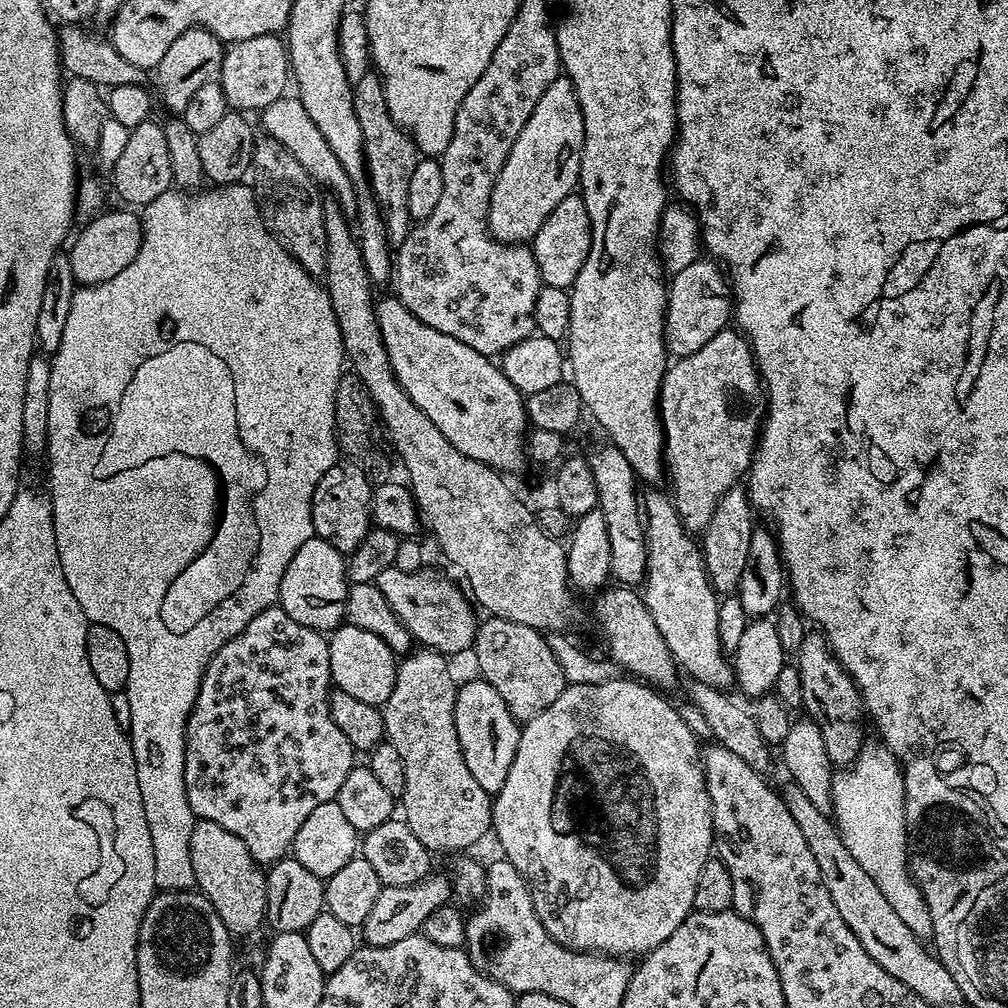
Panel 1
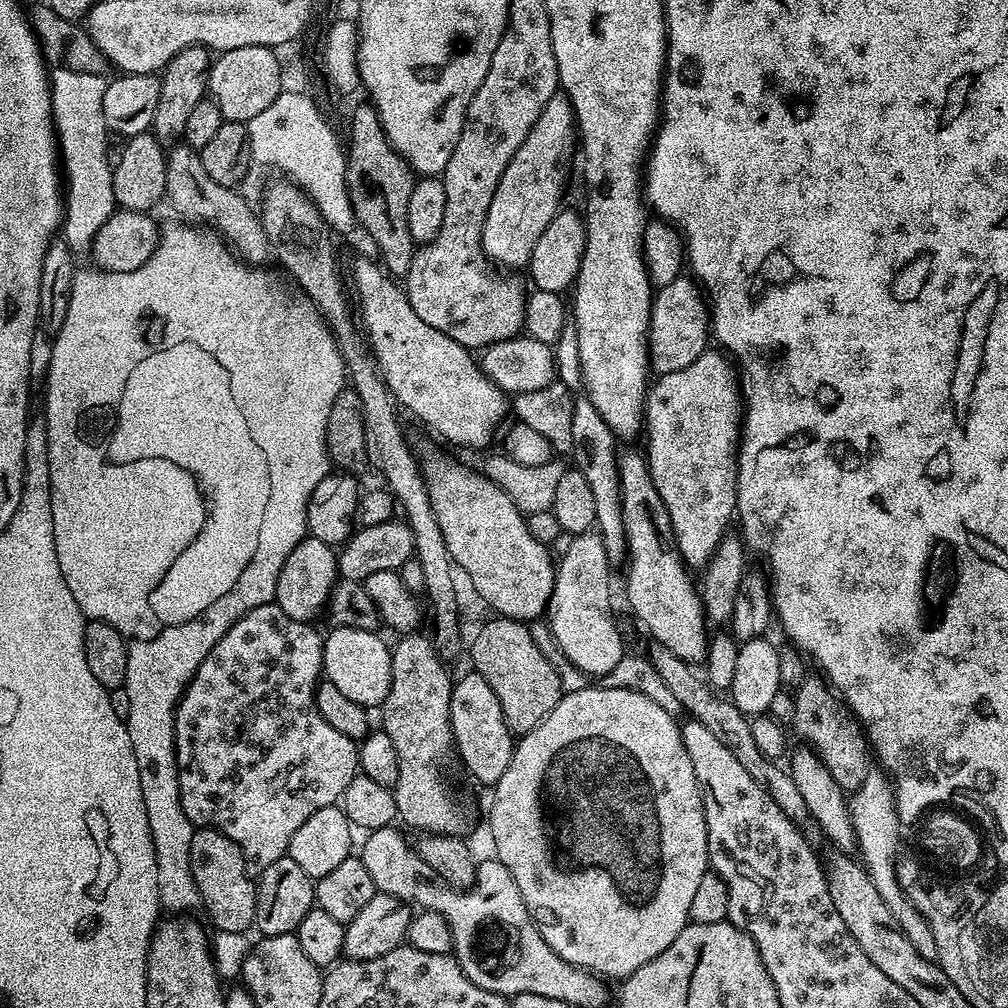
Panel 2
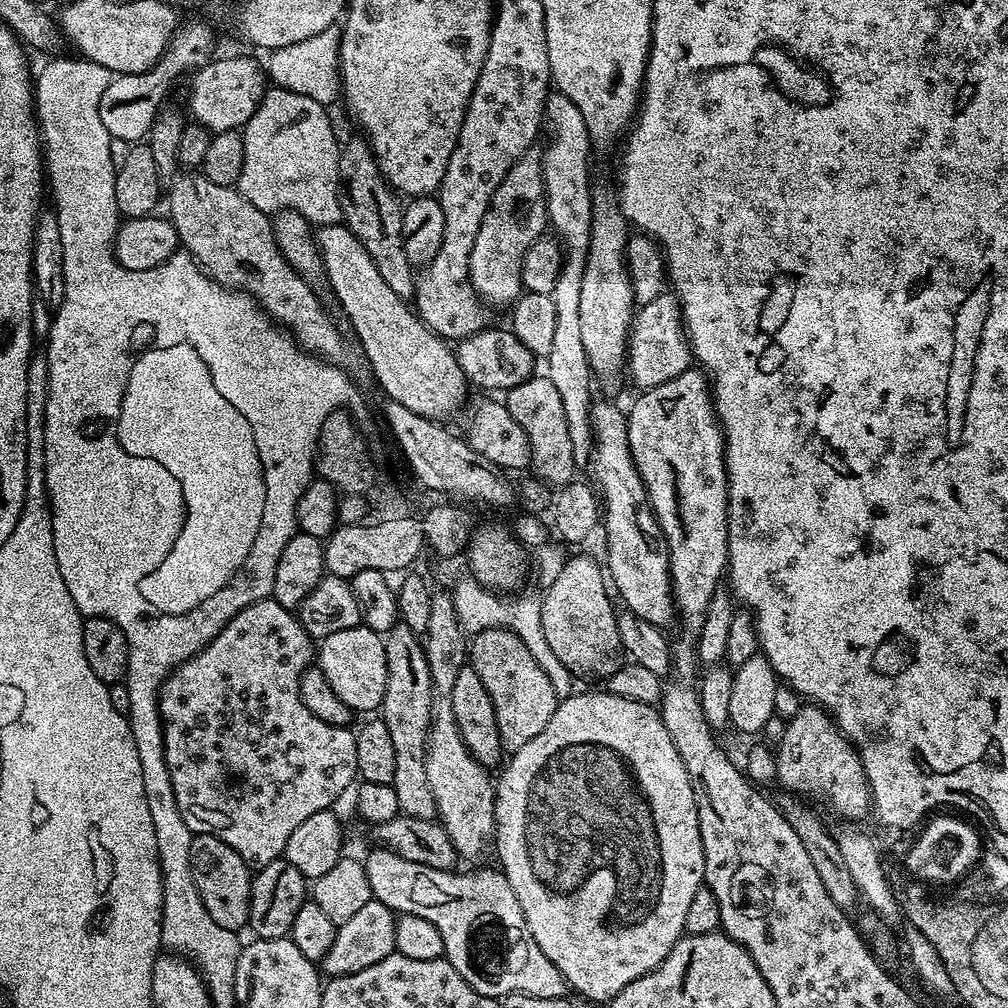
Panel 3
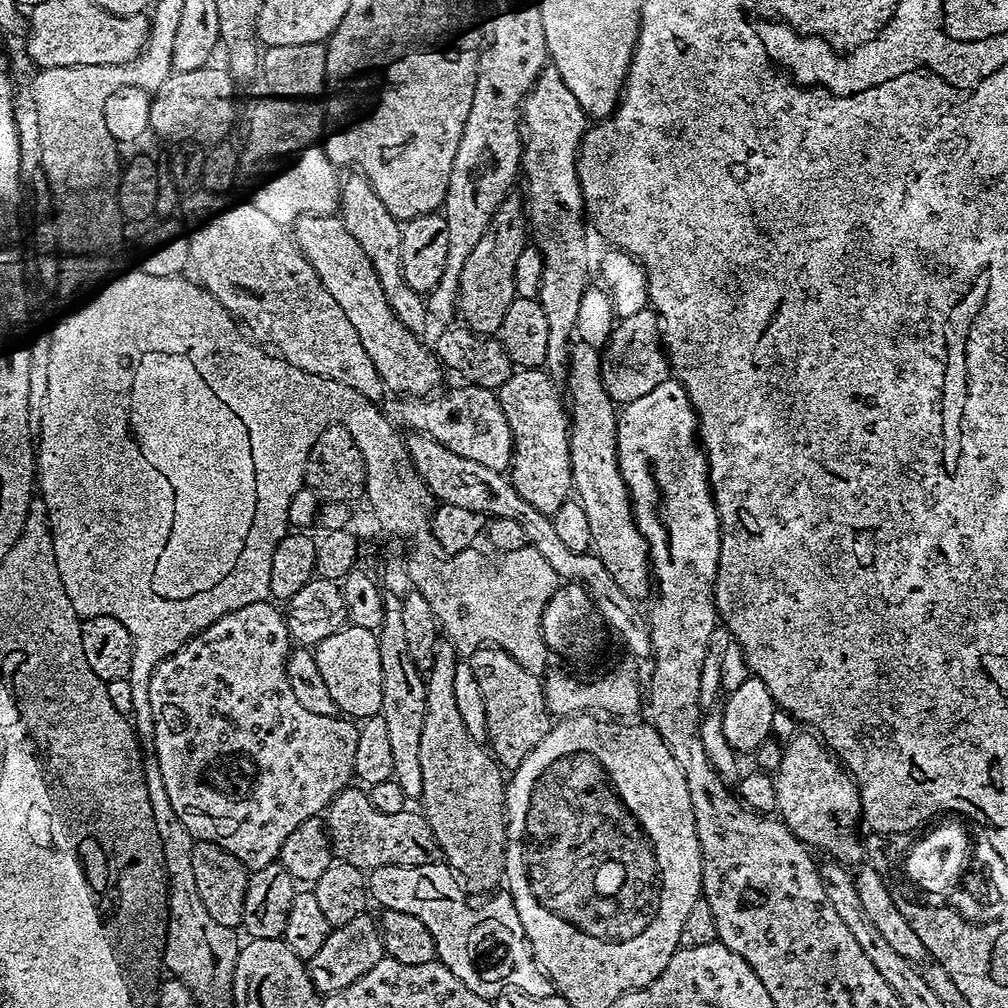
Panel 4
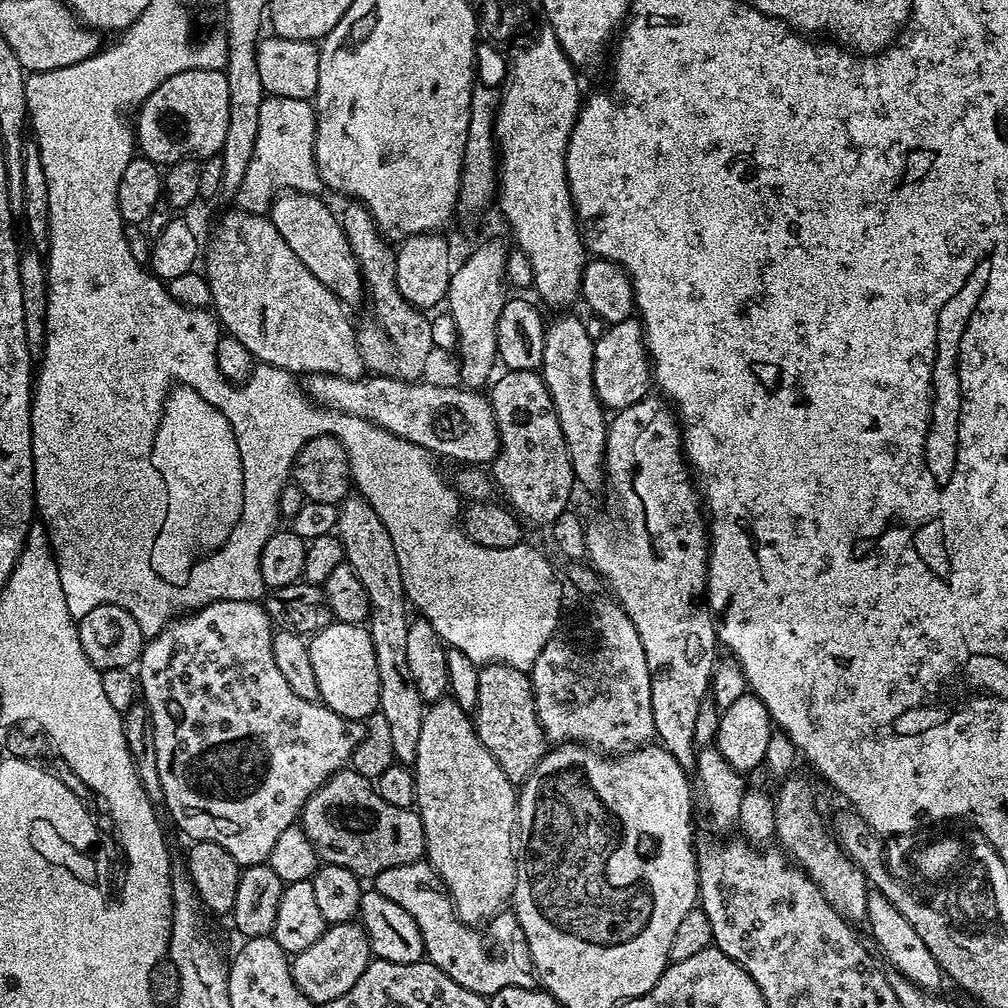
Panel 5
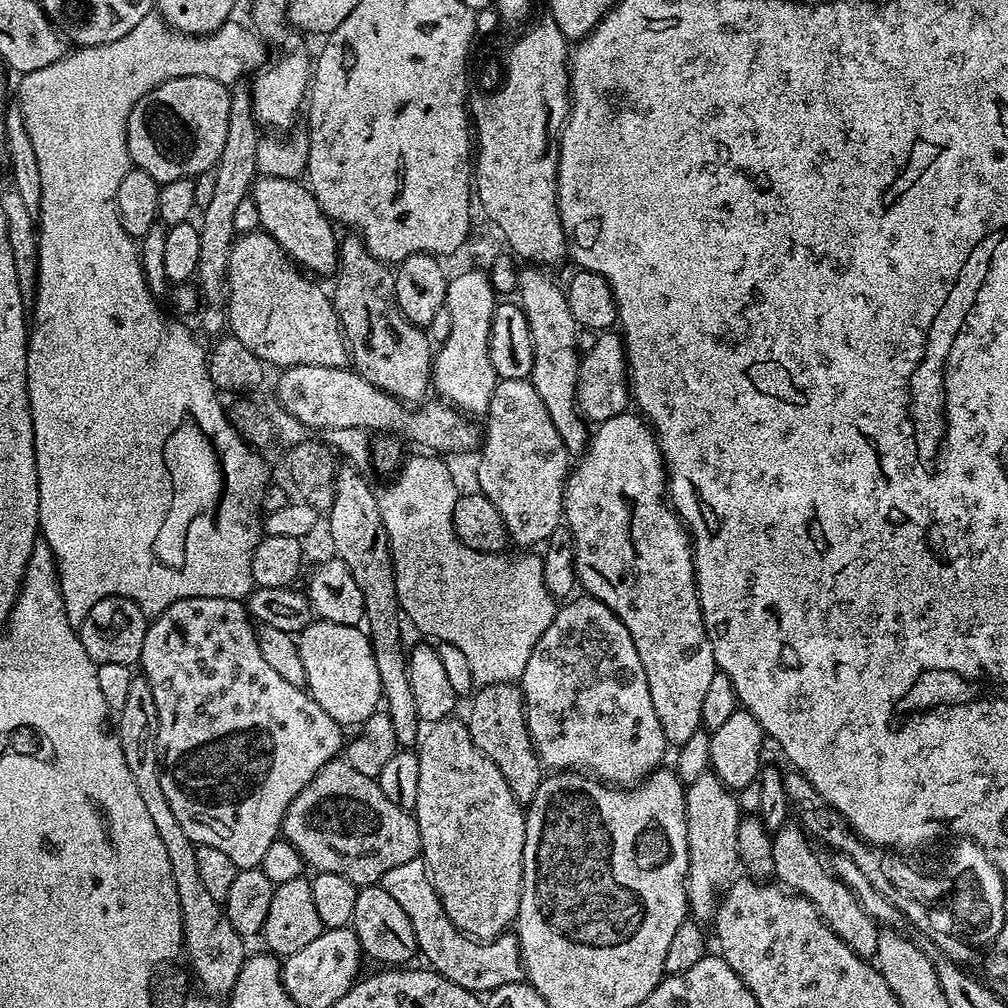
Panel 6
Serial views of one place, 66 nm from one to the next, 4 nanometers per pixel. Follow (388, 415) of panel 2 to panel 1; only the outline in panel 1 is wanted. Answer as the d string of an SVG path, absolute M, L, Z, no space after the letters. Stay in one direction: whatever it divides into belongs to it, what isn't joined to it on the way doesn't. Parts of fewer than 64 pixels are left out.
M262 136L252 151L250 186L269 235L275 237L309 274L323 277L326 268L324 204L318 193L312 193L314 181L306 168L279 141Z

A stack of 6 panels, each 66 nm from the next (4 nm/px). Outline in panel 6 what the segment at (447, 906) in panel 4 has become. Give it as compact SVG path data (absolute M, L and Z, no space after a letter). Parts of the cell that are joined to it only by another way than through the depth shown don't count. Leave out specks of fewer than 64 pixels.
M423 859L402 862L402 866L394 866L394 870L386 870L379 882L380 887L402 906L406 918L410 918L410 926L414 926L414 938L419 955L425 956L427 967L445 976L450 982L462 986L467 992L487 994L498 986L519 984L525 979L520 959L520 941L515 935L496 936L493 940L483 942L473 940L458 931L454 922L446 914L442 902L432 885L432 877L424 866Z

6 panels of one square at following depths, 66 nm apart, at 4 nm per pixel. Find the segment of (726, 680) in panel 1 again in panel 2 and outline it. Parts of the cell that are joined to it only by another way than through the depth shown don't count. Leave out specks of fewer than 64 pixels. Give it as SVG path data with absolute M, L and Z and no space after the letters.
M621 451L618 456L620 466L620 501L622 502L622 518L628 543L628 604L634 615L640 619L640 624L652 635L657 644L667 646L671 652L678 654L688 664L700 666L705 663L708 655L710 632L706 627L704 606L698 584L692 581L693 573L680 556L676 545L676 535L670 522L670 514L650 478L648 461L636 452Z

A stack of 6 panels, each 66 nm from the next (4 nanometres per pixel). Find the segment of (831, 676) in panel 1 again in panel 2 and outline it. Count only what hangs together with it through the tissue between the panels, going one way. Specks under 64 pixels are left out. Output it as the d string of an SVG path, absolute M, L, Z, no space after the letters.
M819 675L808 676L794 689L796 709L791 731L801 736L803 743L818 753L826 770L838 782L845 793L851 794L868 777L870 765L870 745L864 735L860 721L852 713L852 709L840 699L839 692Z

